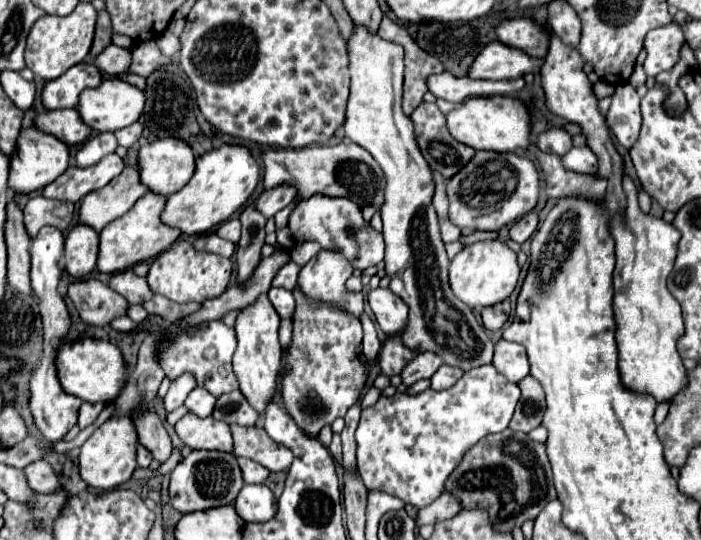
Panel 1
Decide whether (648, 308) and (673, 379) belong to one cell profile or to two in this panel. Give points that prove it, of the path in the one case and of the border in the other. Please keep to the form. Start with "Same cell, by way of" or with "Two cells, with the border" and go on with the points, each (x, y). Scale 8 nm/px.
Same cell, by way of (664, 333), (668, 381)

